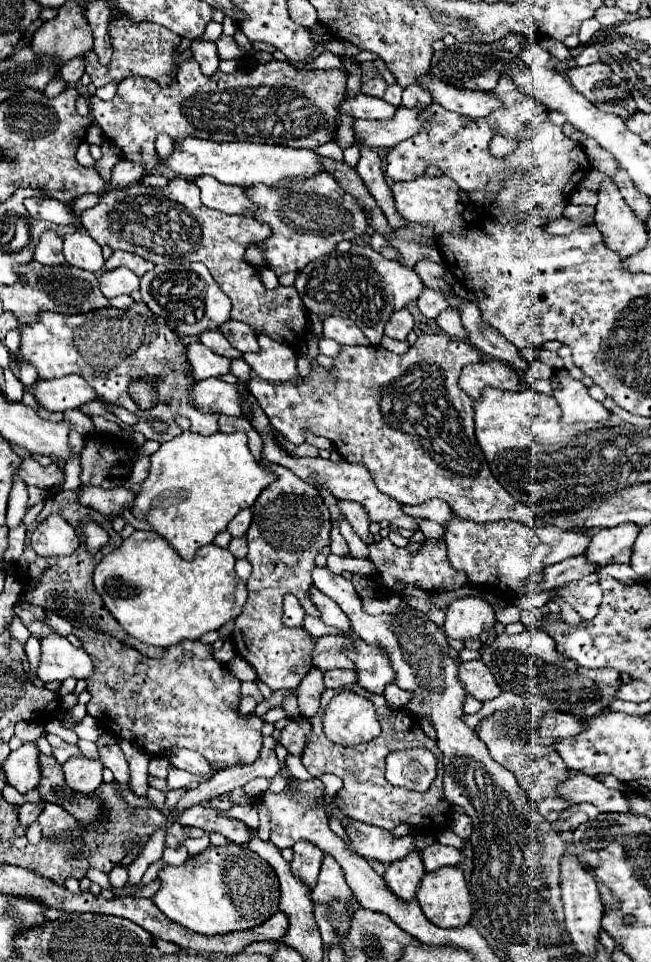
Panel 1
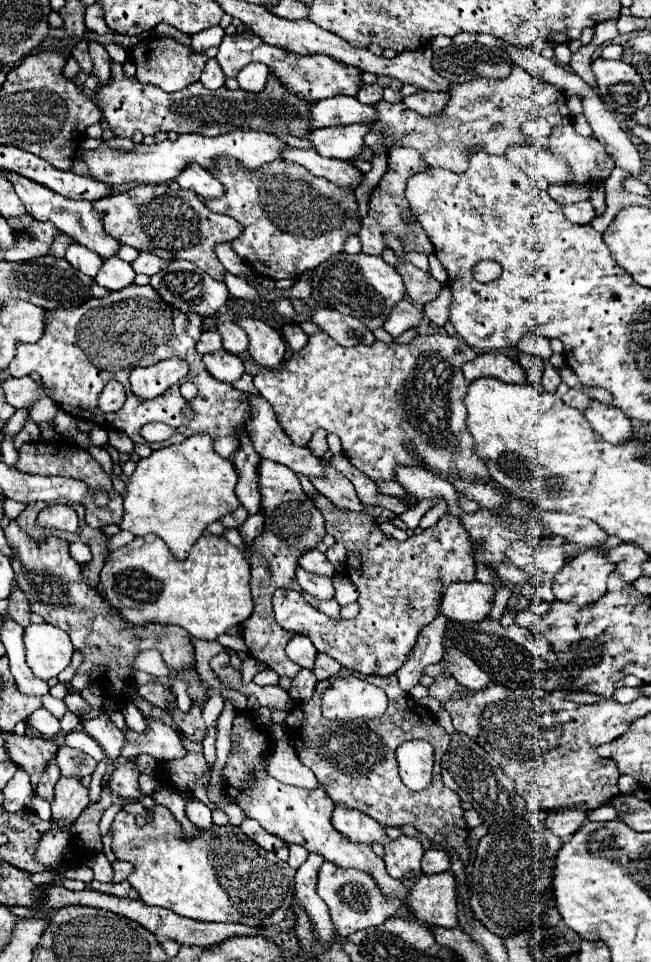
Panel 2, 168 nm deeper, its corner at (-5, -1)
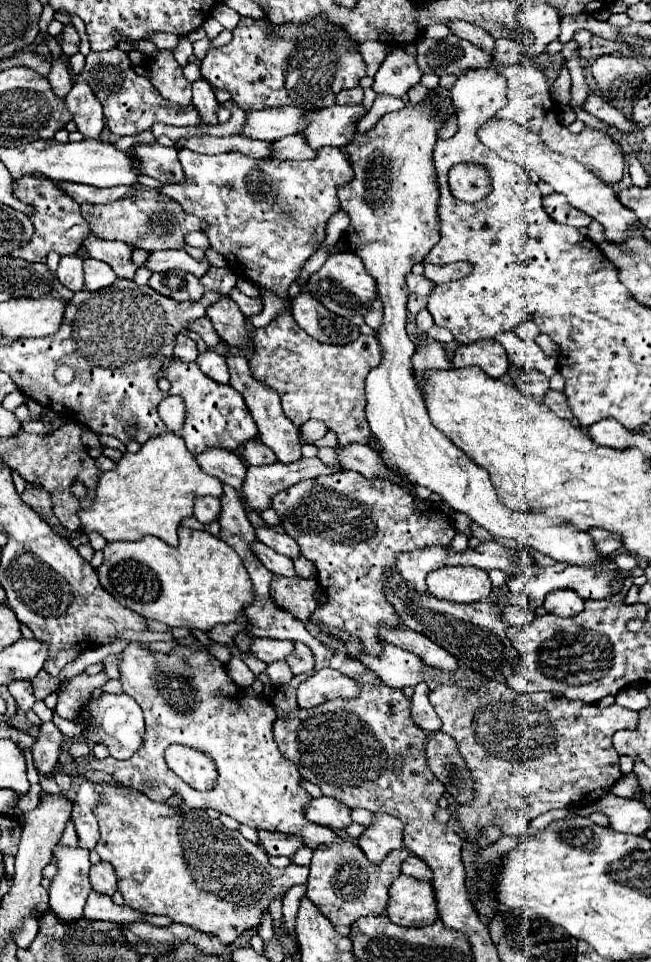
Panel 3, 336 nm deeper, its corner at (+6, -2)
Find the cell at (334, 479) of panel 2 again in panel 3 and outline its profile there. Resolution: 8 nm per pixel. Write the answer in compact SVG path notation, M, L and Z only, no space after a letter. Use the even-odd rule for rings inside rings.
M229 356L227 358L227 364L229 364L229 372L231 372L231 386L243 394L245 402L247 402L247 408L259 428L259 434L261 434L261 440L265 446L269 446L279 462L283 464L293 464L297 460L303 458L301 454L301 442L299 442L299 436L301 436L301 430L283 414L281 410L281 400L277 398L277 392L269 392L267 386L263 386L261 382L257 382L253 376L251 376L251 370L249 370L249 362L245 356Z

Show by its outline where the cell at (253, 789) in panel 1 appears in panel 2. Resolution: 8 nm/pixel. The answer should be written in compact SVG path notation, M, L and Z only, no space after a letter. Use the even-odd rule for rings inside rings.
M288 739L274 743L274 755L268 761L268 775L272 775L282 783L298 785L302 789L318 787L316 775L298 761L294 747L290 745Z

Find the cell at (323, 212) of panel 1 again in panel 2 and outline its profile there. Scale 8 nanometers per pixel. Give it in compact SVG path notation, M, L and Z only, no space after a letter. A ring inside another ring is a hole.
M220 155L220 159L214 159L214 167L210 173L224 185L226 193L220 199L204 199L204 203L210 211L234 217L244 227L242 235L232 241L232 249L260 277L268 277L274 281L294 281L306 269L314 269L320 263L324 263L330 255L340 253L344 241L360 231L360 219L356 213L358 205L352 189L342 189L324 177L316 177L298 163L276 159L272 163L266 163L264 167L248 169L238 159Z

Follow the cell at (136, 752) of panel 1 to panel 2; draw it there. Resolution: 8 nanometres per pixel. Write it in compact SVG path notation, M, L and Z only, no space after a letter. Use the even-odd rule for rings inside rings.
M128 761L124 765L116 765L116 769L112 771L112 775L108 777L108 787L114 795L118 797L134 797L134 799L140 799L144 797L140 791L138 791L138 767Z

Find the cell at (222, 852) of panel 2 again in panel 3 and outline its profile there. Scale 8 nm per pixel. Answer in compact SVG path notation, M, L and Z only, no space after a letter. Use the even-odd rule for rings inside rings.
M99 784L97 788L103 794L103 800L95 808L101 832L95 852L101 860L113 864L125 904L143 914L169 916L173 922L215 934L221 942L231 944L245 930L261 924L265 910L277 896L287 894L295 884L307 882L309 866L291 864L283 870L271 866L269 856L257 848L257 844L245 840L239 830L229 830L219 820L211 820L203 810L193 810L185 804L181 808L171 808L165 802L153 802L143 792L131 788L117 788L111 784Z

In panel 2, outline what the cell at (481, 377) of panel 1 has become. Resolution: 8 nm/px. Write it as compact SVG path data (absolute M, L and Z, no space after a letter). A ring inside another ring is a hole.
M488 351L478 355L474 361L464 363L462 373L466 381L474 381L480 377L494 377L504 383L524 383L524 369L516 359L504 355L502 351Z

